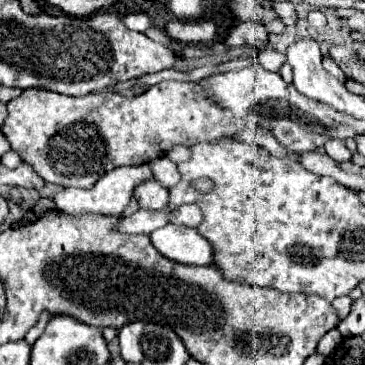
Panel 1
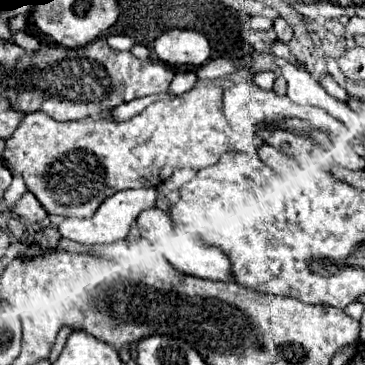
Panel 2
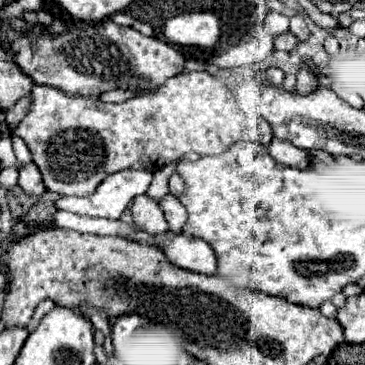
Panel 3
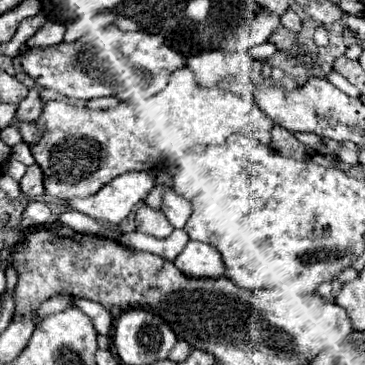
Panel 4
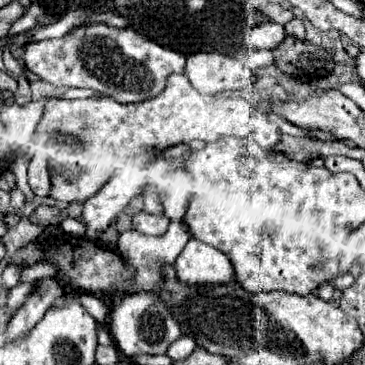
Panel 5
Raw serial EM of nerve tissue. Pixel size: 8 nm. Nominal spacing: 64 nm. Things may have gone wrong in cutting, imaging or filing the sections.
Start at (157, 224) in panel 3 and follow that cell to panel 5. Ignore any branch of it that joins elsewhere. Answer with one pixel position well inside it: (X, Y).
(148, 225)

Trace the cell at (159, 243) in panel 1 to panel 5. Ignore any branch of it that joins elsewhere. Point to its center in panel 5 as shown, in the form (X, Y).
(199, 265)

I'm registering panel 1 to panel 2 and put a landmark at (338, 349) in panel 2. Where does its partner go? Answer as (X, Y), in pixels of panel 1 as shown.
(319, 342)

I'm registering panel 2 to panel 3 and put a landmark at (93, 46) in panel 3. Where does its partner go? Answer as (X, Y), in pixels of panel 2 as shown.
(82, 70)

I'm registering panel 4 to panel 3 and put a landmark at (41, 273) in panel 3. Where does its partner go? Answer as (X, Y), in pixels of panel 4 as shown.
(41, 272)

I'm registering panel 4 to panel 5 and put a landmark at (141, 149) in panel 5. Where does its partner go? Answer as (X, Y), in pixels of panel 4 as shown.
(153, 154)

